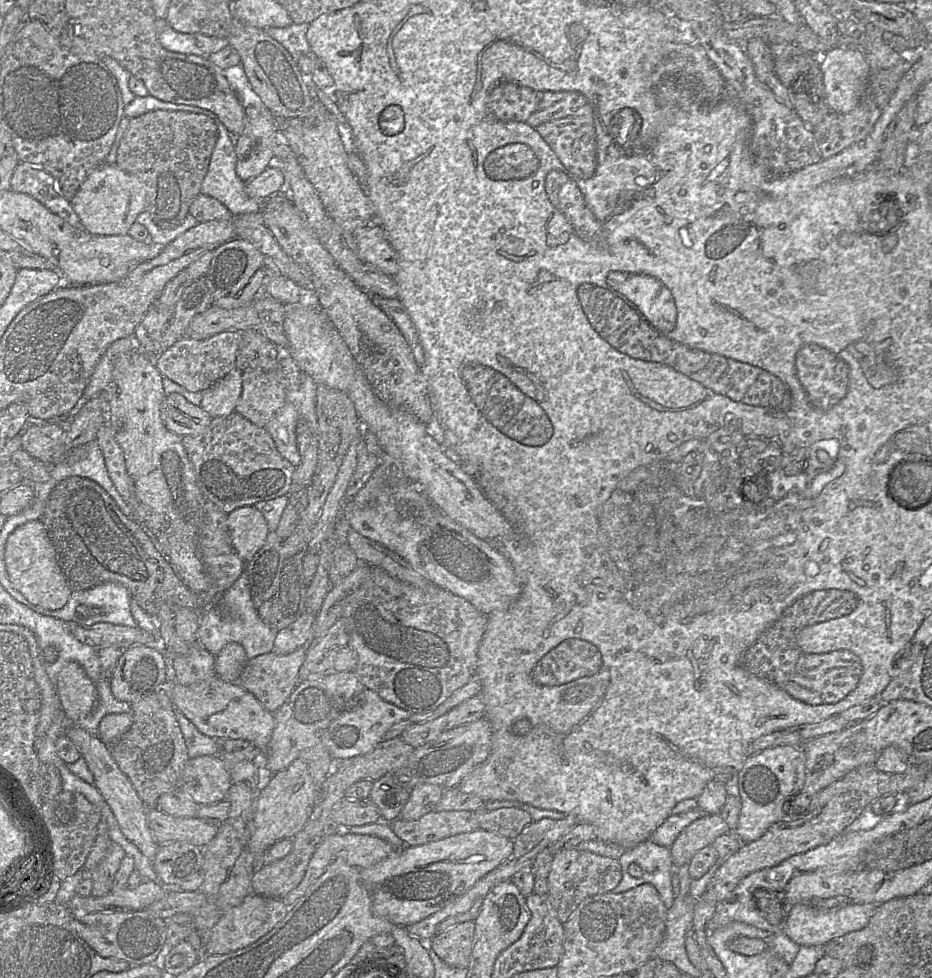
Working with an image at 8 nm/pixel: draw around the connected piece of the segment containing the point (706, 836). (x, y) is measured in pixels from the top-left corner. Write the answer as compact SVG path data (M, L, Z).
M707 814L695 820L681 831L669 848L672 862L677 867L688 865L697 851L729 832L731 829L720 814Z

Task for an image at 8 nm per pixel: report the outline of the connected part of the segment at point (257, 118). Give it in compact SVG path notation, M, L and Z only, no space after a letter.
M244 109L245 128L234 138L235 172L244 182L259 175L272 164L278 145L278 120L268 110Z

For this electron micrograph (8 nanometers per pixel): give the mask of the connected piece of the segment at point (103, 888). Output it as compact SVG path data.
M111 841L103 860L95 869L87 872L87 877L93 881L91 896L103 897L111 891L114 876L124 856L123 848Z

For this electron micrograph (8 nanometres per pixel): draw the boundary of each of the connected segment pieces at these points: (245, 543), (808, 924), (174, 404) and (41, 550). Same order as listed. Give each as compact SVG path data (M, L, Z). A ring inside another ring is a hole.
M242 506L227 514L231 543L244 561L249 561L262 547L269 533L263 515L253 506Z
M804 904L794 905L785 921L784 933L799 946L824 946L830 940L864 928L876 905L847 904L831 911L820 911Z
M176 393L170 394L164 398L161 405L161 416L166 429L180 437L202 433L212 419L200 406L191 404L183 396Z
M41 520L17 527L8 537L5 566L12 586L32 604L49 610L61 609L72 592L58 564L56 552Z

